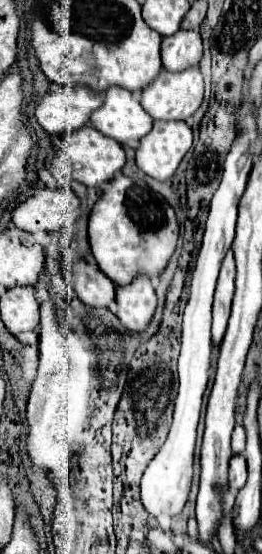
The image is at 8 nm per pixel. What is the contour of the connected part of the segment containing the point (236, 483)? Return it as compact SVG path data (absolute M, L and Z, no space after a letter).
M232 455L230 459L230 487L238 491L246 483L246 459L242 455Z

